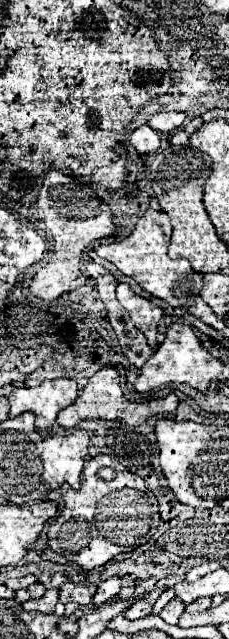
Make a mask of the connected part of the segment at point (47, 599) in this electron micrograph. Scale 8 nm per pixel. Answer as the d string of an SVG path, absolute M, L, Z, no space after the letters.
M51 588L41 598L25 602L23 610L37 610L37 612L43 612L43 614L53 614L55 604L57 604L57 596L59 596L59 592L55 588Z

